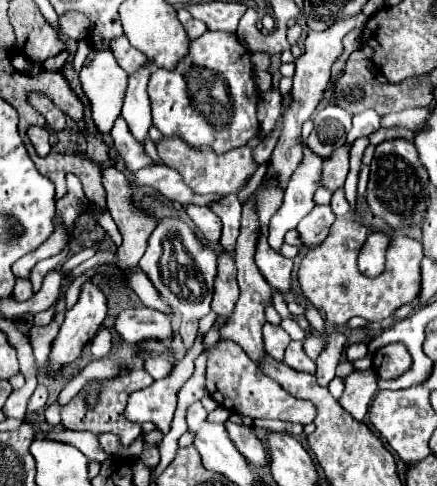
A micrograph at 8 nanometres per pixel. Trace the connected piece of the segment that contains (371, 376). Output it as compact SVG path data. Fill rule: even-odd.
M373 369L355 370L347 377L343 377L345 391L343 391L339 403L347 413L351 413L353 419L363 421L363 417L369 409L369 403L371 403L373 395L377 393L377 381L379 381L379 375Z

